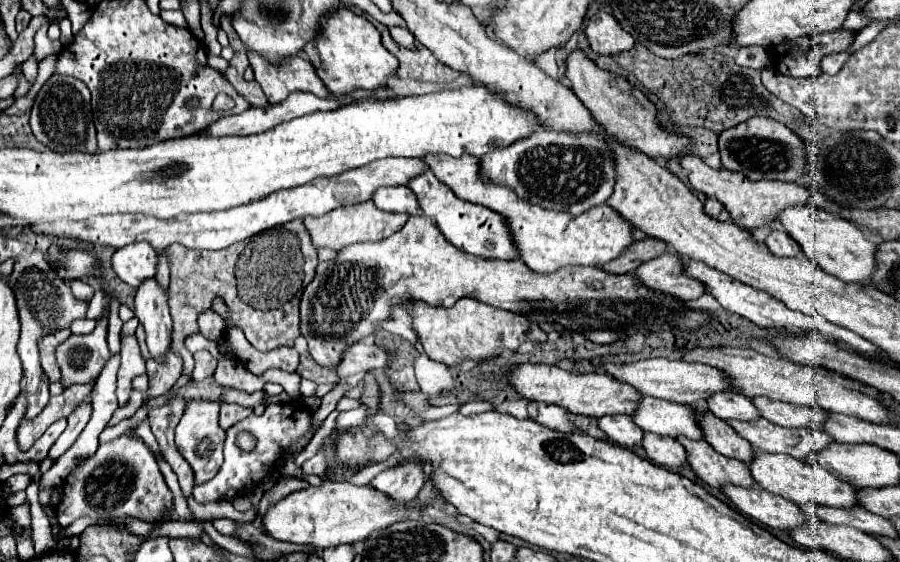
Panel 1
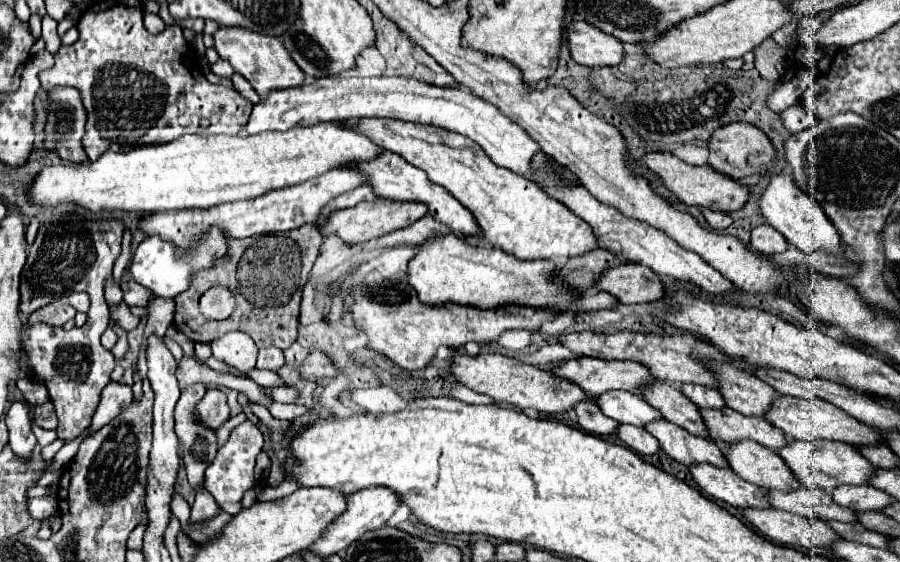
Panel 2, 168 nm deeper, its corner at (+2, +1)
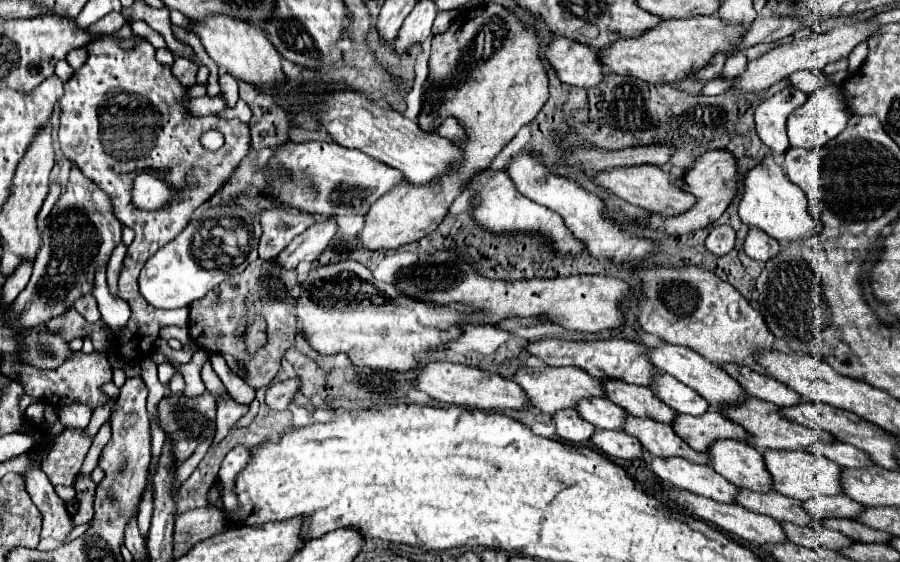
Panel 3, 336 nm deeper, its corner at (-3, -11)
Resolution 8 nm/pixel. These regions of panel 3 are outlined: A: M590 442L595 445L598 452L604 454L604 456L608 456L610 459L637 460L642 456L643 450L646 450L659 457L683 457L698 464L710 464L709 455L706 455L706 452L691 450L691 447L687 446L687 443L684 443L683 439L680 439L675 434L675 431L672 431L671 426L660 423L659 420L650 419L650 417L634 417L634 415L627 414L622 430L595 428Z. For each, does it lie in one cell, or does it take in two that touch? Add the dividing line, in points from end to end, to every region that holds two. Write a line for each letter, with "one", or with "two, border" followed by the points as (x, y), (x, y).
A: two, border (622, 430), (631, 434), (644, 449)

